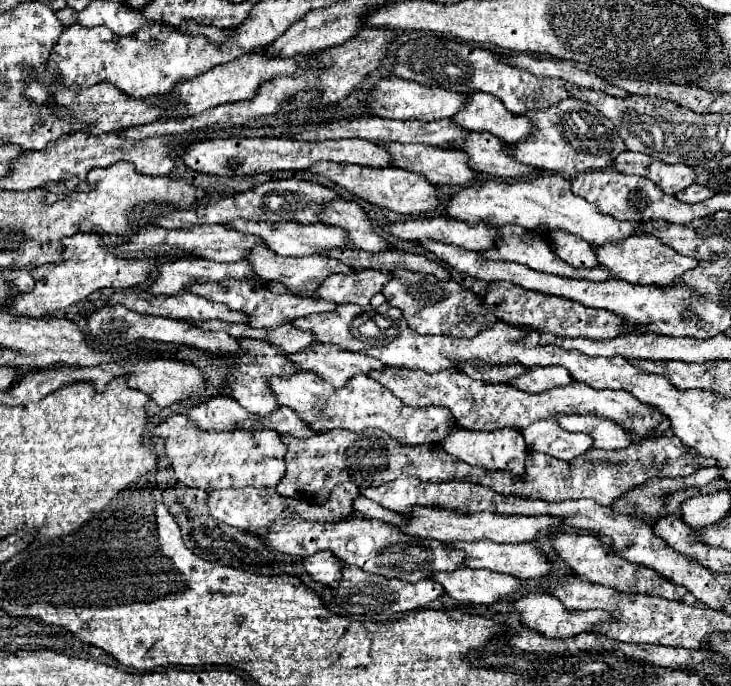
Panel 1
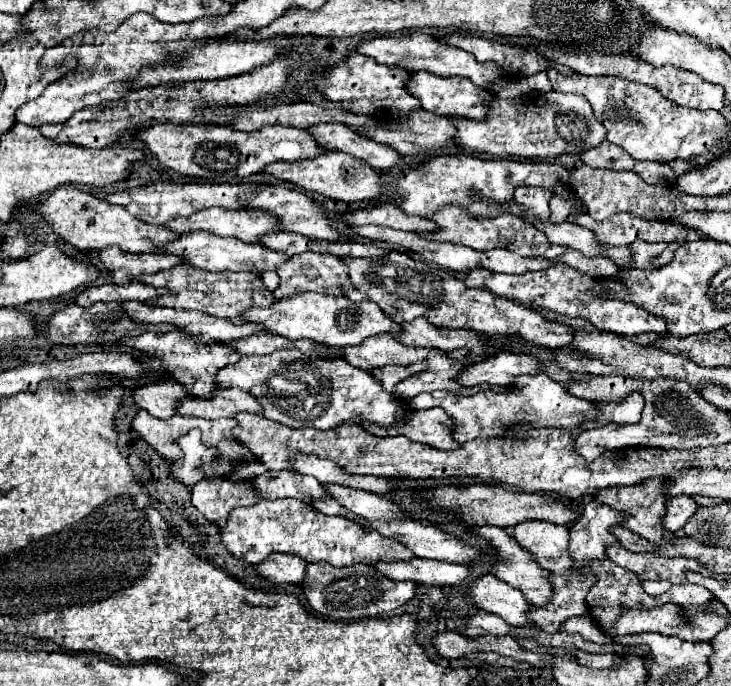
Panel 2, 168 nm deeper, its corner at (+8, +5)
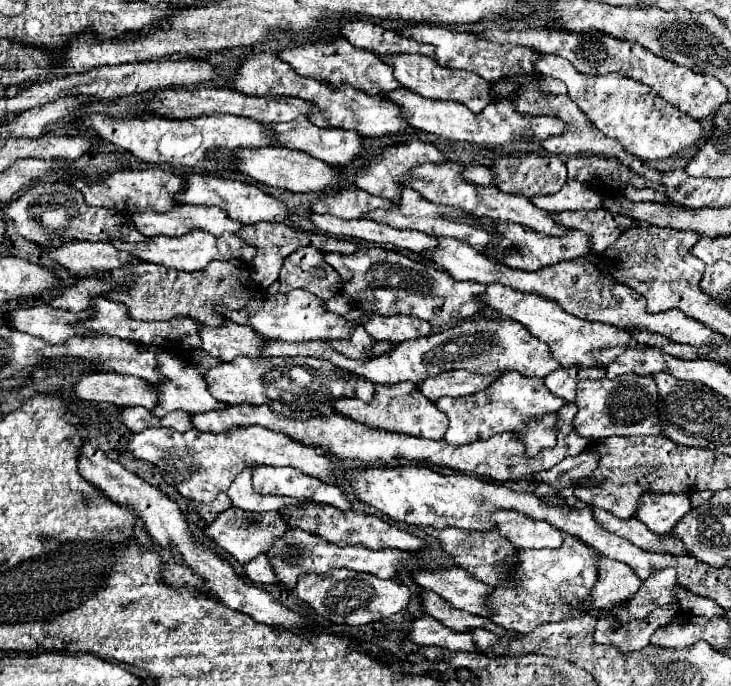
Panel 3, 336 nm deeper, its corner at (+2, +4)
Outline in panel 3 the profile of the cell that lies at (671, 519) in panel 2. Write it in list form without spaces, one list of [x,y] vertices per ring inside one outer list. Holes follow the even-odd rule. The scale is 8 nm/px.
[[[646,493],[640,497],[634,517],[642,521],[652,533],[668,533],[690,511],[688,495],[674,493]]]

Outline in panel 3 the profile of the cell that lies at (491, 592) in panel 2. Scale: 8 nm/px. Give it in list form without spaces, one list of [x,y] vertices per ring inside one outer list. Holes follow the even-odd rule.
[[[460,567],[434,569],[434,571],[422,569],[422,571],[414,571],[412,579],[420,587],[432,589],[436,595],[440,595],[450,605],[454,605],[462,611],[482,615],[482,617],[490,615],[490,611],[486,607],[486,597],[492,593],[492,587],[476,581]]]

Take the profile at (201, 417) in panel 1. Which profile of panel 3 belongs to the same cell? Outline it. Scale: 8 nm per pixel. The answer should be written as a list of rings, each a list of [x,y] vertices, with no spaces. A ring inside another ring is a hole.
[[[90,373],[80,377],[74,385],[74,393],[82,401],[110,403],[118,407],[140,405],[152,409],[158,403],[158,393],[148,381],[134,375],[118,373]]]

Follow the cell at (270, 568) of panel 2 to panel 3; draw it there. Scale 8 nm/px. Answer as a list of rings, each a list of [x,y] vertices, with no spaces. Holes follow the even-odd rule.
[[[266,555],[254,557],[254,559],[248,563],[248,567],[244,565],[244,573],[248,575],[250,581],[260,583],[260,585],[264,585],[264,583],[278,583],[274,571],[270,569],[270,563],[268,563]]]

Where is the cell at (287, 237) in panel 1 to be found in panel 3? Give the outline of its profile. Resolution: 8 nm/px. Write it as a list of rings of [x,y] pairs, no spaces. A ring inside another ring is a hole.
[[[178,205],[170,211],[142,211],[142,215],[130,215],[128,223],[146,237],[166,235],[180,237],[186,231],[202,229],[212,235],[222,233],[238,233],[242,223],[232,221],[218,207],[202,207],[202,205]]]

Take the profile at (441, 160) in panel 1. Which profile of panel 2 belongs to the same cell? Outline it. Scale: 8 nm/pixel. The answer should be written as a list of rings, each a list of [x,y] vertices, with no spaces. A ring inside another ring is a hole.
[[[318,124],[308,128],[308,132],[316,138],[316,142],[320,142],[320,146],[362,158],[376,170],[392,170],[398,162],[404,160],[404,156],[400,156],[396,150],[378,144],[368,136],[356,134],[344,124]]]

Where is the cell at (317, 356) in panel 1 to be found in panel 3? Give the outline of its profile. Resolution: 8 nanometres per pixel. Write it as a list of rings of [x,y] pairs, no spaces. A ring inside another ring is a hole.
[[[228,319],[218,327],[198,327],[198,335],[202,339],[202,349],[224,363],[236,359],[238,355],[258,357],[266,343],[266,339],[254,335],[250,327],[230,323]]]

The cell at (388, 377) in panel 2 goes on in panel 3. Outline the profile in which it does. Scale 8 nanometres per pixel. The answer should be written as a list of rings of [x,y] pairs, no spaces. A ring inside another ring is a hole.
[[[472,319],[462,321],[458,325],[446,327],[438,333],[420,337],[416,341],[398,343],[392,353],[378,355],[372,359],[348,359],[328,347],[326,343],[278,343],[278,341],[266,341],[266,347],[262,349],[262,357],[294,357],[294,355],[308,355],[308,357],[320,357],[336,365],[338,369],[358,373],[360,377],[370,379],[372,383],[400,383],[400,381],[412,381],[420,383],[428,377],[434,377],[444,371],[452,369],[466,369],[470,373],[478,375],[492,375],[492,373],[506,373],[506,371],[518,371],[524,377],[546,377],[554,369],[558,369],[558,361],[550,355],[550,347],[546,343],[534,339],[526,327],[518,321],[510,319]]]

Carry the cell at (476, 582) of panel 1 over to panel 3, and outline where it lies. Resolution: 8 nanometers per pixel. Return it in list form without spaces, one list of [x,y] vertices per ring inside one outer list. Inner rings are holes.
[[[294,529],[294,531],[290,531],[290,535],[286,535],[286,539],[278,539],[278,543],[274,543],[274,547],[266,553],[266,557],[270,559],[270,565],[272,565],[274,573],[278,575],[278,581],[284,583],[288,589],[296,587],[300,575],[308,575],[308,573],[324,575],[324,573],[328,573],[332,569],[340,569],[340,567],[346,567],[346,569],[352,569],[358,573],[370,573],[380,579],[394,579],[398,575],[400,567],[404,565],[404,561],[418,565],[418,559],[414,559],[406,551],[398,551],[398,549],[372,551],[368,547],[358,547],[358,545],[338,547],[338,545],[328,543],[326,539],[306,533],[302,529]]]

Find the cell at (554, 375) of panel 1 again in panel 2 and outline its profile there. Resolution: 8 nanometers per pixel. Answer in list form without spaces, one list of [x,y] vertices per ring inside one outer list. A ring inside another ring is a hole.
[[[500,352],[490,356],[484,362],[470,364],[462,374],[462,386],[476,386],[476,384],[490,384],[490,386],[506,386],[512,384],[518,376],[540,374],[540,360],[530,354],[516,354],[516,352]]]

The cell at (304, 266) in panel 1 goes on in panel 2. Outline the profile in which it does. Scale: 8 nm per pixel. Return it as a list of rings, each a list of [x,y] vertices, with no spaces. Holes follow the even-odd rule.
[[[188,232],[180,236],[178,240],[170,242],[168,246],[162,246],[162,250],[168,254],[184,256],[188,258],[188,264],[210,270],[210,272],[230,270],[230,272],[252,272],[256,276],[262,276],[266,270],[276,270],[280,262],[288,260],[288,254],[280,254],[278,250],[268,250],[266,246],[258,246],[258,244],[246,244],[246,242],[240,242],[238,238],[220,238],[208,232]]]

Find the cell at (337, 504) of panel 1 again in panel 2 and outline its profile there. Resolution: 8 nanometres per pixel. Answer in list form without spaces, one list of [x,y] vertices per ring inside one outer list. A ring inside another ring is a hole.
[[[264,472],[258,478],[244,480],[244,482],[230,482],[230,480],[200,480],[192,488],[192,504],[198,512],[202,512],[210,522],[224,526],[228,522],[228,514],[236,506],[252,506],[262,500],[278,500],[278,498],[298,498],[302,502],[316,502],[316,500],[330,500],[332,496],[326,492],[324,484],[318,484],[316,478],[308,478],[304,474],[292,472]]]

